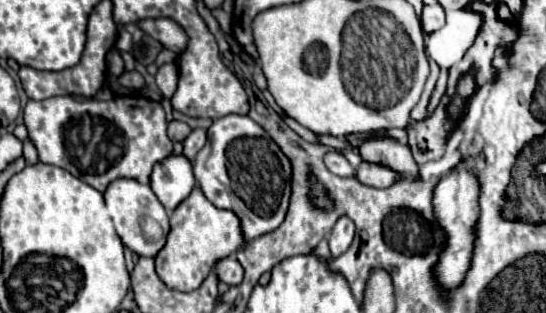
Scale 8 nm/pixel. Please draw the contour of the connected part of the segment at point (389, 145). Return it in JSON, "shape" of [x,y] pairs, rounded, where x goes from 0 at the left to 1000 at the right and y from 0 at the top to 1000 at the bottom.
{"shape":[[[712,441],[672,447],[658,466],[658,486],[668,518],[690,518],[698,530],[709,530],[709,537],[723,543],[734,569],[767,562],[767,530],[760,524],[760,511],[753,498],[749,466],[738,466],[723,447],[712,447]]]}

